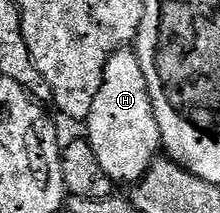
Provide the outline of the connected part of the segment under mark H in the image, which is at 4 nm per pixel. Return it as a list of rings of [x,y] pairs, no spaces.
[[[133,48],[118,50],[104,64],[100,92],[96,92],[96,100],[92,100],[92,112],[85,118],[84,126],[96,160],[100,160],[104,172],[108,172],[114,183],[138,184],[150,173],[150,166],[159,157],[162,137],[138,53]]]

